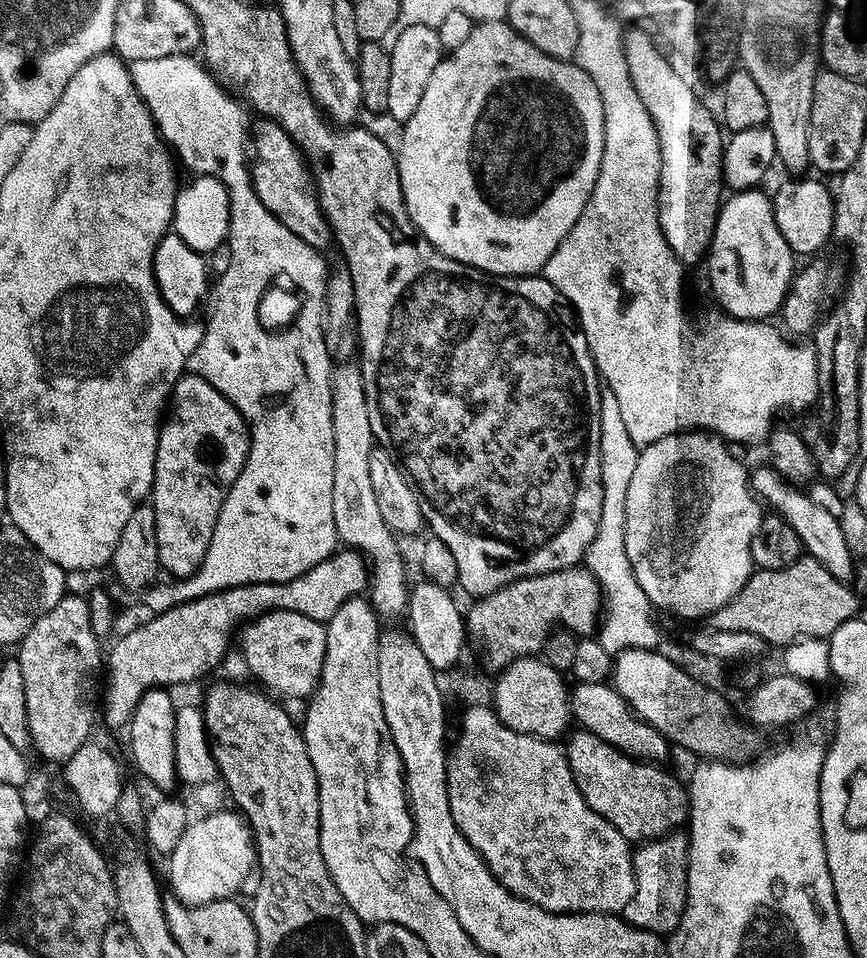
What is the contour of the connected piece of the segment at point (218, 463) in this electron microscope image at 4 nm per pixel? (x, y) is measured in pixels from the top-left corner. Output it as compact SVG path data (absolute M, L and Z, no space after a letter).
M185 374L180 377L179 380L176 381L176 385L172 387L172 394L170 397L170 407L166 412L166 419L160 425L160 437L158 438L158 450L156 451L156 465L154 466L154 482L152 483L152 490L150 493L150 503L152 509L154 510L154 518L156 519L156 529L158 530L158 558L160 559L160 567L166 573L169 572L169 577L172 578L187 578L189 576L194 575L197 570L202 566L202 562L206 558L206 550L210 550L210 538L214 534L214 526L218 522L218 514L222 510L222 502L226 498L226 494L232 489L234 486L234 482L237 478L242 474L242 470L246 466L246 458L248 457L248 449L250 447L250 425L247 420L244 419L244 416L236 407L234 407L231 402L229 402L225 396L222 394L218 394L218 390L214 390L214 386L210 386L210 382L206 382L206 378L198 378L197 376L193 376L191 374Z

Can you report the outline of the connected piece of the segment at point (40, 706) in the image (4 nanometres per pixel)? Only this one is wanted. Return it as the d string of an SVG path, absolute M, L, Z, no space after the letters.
M66 594L60 601L58 601L49 612L42 614L34 622L34 626L30 626L30 630L24 635L24 639L19 641L18 659L22 666L22 678L26 678L26 714L28 715L28 725L30 726L30 734L32 735L32 748L35 751L40 751L40 756L44 760L59 760L59 762L68 761L76 750L84 743L90 740L93 735L92 719L97 719L98 716L98 688L96 692L96 683L101 683L102 680L102 644L96 640L94 632L90 626L90 610L88 609L88 601L82 595L72 596Z

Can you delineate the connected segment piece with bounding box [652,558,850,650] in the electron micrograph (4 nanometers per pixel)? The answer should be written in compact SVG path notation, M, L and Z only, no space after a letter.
M808 558L805 559L804 563L799 564L798 567L786 572L784 574L760 574L757 575L756 579L753 580L750 587L748 587L740 597L737 598L734 602L730 602L726 606L718 606L714 610L710 610L709 612L703 612L702 614L698 614L697 616L680 616L677 612L671 612L670 610L666 610L665 608L653 607L652 616L653 616L653 624L656 627L657 637L659 644L662 642L667 642L669 644L684 646L688 640L694 636L702 636L706 634L707 637L713 636L721 636L722 634L738 634L739 636L753 636L754 638L766 638L766 642L770 642L773 646L781 650L787 650L792 644L796 644L800 640L824 640L827 638L830 633L834 630L834 626L838 626L840 621L845 619L846 613L844 612L848 608L848 604L850 605L849 597L846 593L841 589L838 585L831 581L830 578L826 576L826 570L822 570L822 566L818 566L815 560Z

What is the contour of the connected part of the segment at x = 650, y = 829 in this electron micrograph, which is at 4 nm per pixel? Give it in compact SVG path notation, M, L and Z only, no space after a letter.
M584 729L572 736L564 753L570 762L574 779L578 783L578 790L586 799L587 805L607 821L624 840L629 842L658 840L672 833L670 831L680 827L683 823L684 825L687 823L690 816L688 791L679 781L664 775L662 771L634 762Z

